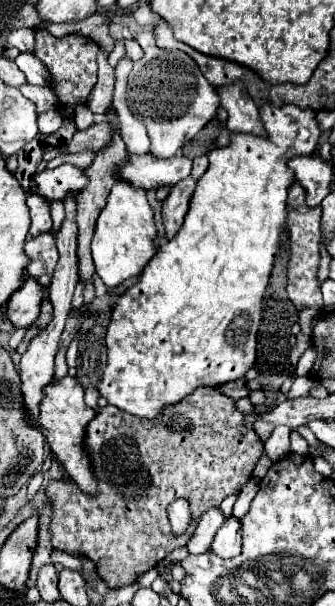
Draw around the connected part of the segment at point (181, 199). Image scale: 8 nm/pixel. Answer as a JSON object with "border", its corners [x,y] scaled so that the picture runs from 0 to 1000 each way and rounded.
{"border":[[[579,294],[537,297],[519,310],[507,310],[507,320],[501,320],[501,327],[490,330],[490,340],[484,340],[496,396],[507,396],[537,380],[537,373],[549,366],[549,356],[561,350],[561,337],[567,337],[567,323],[573,323],[579,310],[585,310]]]}

